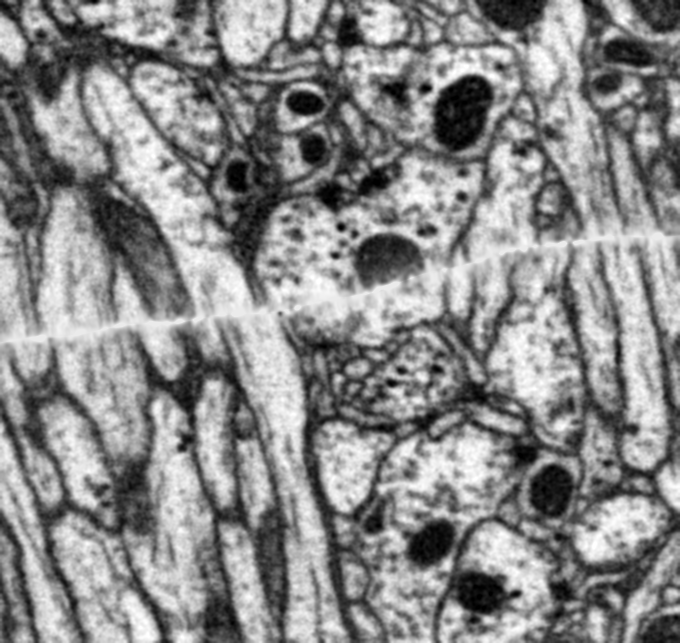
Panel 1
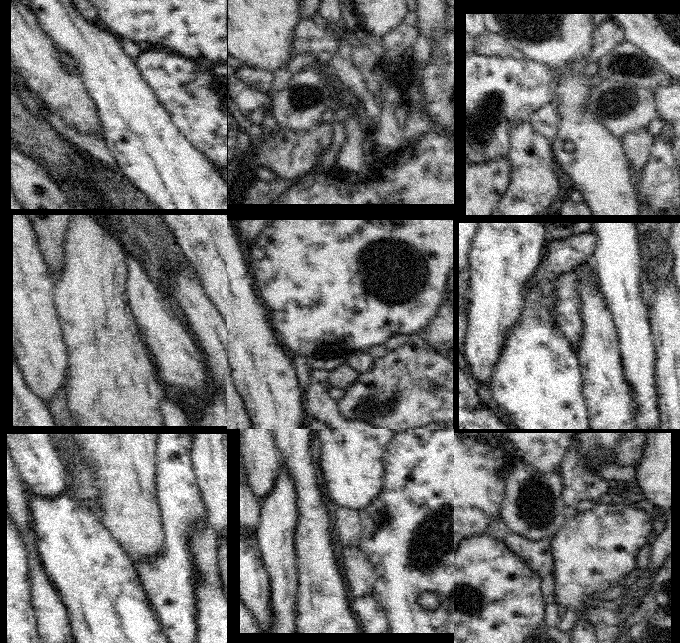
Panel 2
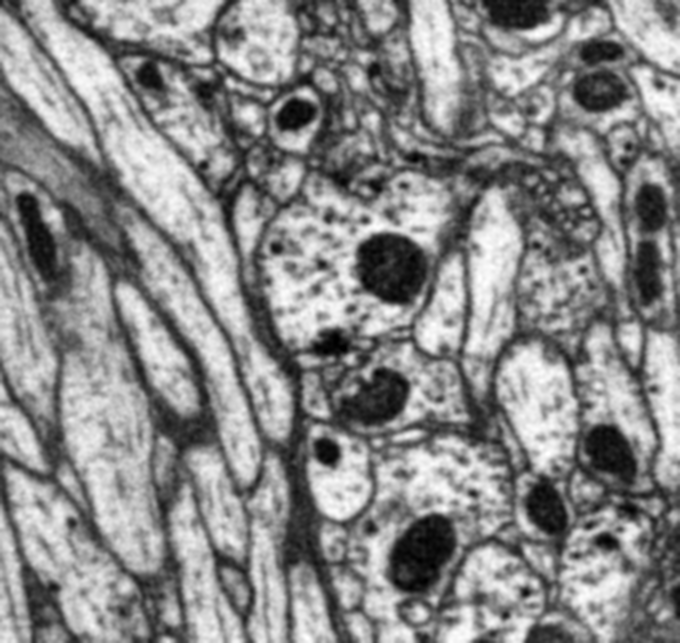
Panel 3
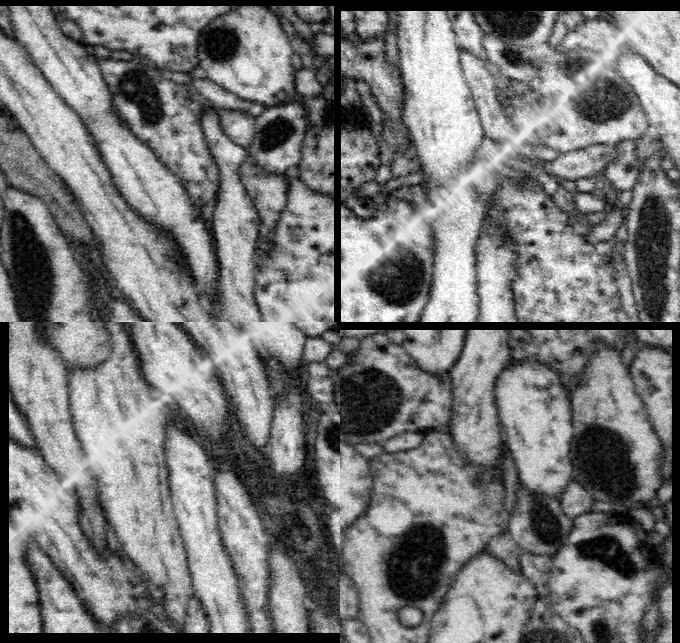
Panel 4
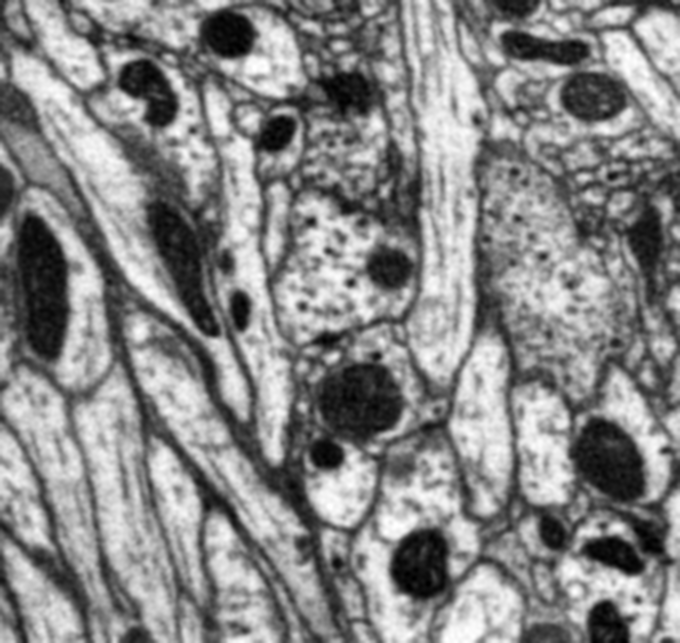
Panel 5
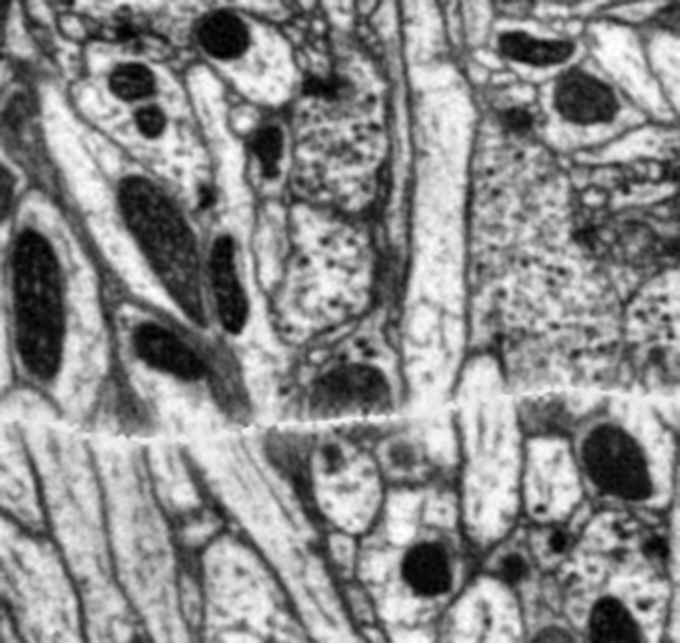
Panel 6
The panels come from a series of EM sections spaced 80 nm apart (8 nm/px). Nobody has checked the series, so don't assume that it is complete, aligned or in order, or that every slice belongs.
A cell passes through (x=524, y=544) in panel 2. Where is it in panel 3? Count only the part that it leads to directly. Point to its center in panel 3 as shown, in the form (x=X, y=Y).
(x=542, y=558)

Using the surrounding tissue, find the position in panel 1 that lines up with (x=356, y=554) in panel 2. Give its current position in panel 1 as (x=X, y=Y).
(x=348, y=563)

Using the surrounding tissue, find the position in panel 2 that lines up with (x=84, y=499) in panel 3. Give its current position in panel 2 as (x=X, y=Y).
(x=90, y=504)

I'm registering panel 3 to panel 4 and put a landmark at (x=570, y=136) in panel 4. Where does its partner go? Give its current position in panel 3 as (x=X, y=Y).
(x=565, y=130)

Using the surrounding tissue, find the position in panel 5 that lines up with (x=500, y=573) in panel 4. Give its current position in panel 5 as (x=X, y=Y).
(x=505, y=569)

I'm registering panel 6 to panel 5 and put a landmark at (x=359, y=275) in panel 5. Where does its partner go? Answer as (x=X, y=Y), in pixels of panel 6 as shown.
(x=354, y=275)

